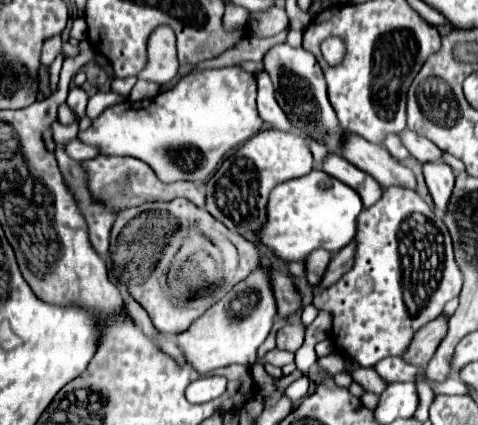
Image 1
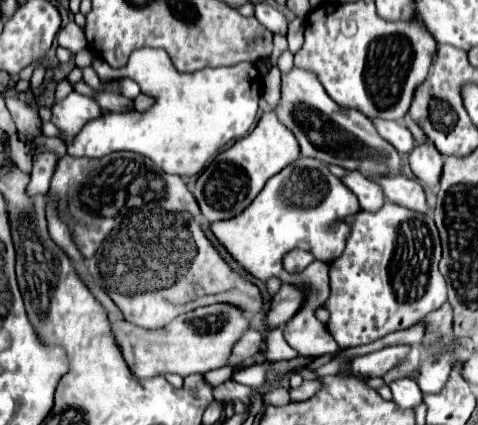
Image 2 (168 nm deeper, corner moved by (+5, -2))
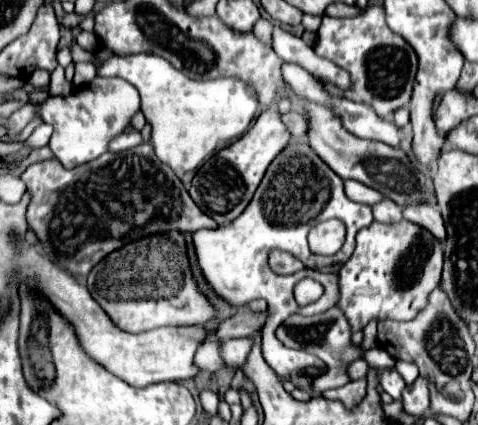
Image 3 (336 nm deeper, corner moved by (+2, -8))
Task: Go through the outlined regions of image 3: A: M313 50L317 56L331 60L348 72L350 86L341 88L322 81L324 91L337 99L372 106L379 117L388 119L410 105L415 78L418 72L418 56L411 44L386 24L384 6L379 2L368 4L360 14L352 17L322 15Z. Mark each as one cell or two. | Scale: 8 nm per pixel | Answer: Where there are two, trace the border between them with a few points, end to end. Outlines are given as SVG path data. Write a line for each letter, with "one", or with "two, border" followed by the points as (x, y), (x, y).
A: one

